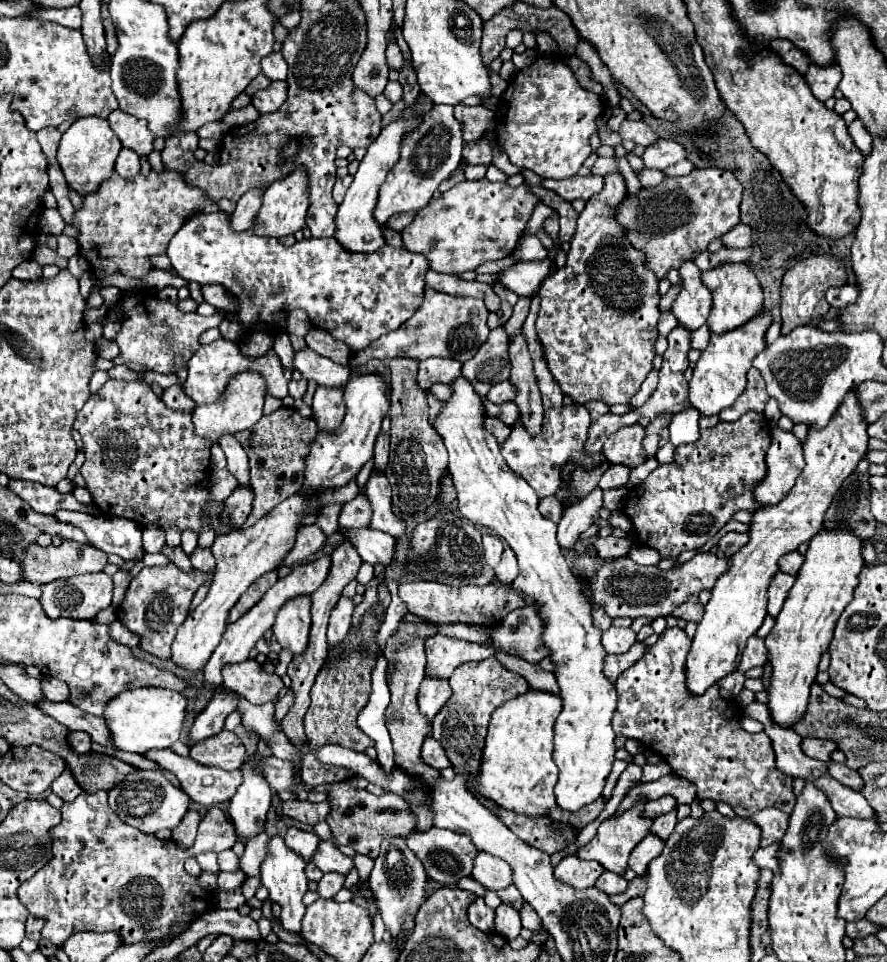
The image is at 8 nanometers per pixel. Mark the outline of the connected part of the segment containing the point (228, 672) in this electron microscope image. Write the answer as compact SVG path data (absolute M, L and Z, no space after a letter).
M255 659L233 663L221 671L225 687L237 691L251 703L277 701L277 693L283 689L279 675L269 675Z

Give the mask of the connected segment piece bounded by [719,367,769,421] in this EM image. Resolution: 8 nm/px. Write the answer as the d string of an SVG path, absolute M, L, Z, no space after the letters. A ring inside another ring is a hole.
M752 367L747 373L747 385L743 395L737 399L737 403L733 403L733 407L727 407L725 411L721 411L719 419L737 421L741 415L745 415L751 409L757 413L763 413L767 397L769 395L765 391L765 381L763 381L761 373Z

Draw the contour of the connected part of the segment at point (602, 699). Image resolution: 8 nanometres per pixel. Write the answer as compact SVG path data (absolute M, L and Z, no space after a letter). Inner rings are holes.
M459 375L451 385L451 397L443 403L437 419L435 419L435 429L441 435L447 451L449 451L449 473L453 479L453 485L457 489L457 501L459 501L459 511L465 519L469 519L475 525L485 525L489 529L493 529L499 537L503 537L509 547L515 551L517 561L519 561L519 575L513 581L513 589L517 589L521 595L529 597L533 601L533 605L537 607L537 613L543 621L543 643L549 649L549 659L555 665L555 679L559 685L559 695L563 699L563 711L559 713L557 721L555 721L555 765L559 767L559 781L555 785L555 797L557 797L557 805L567 809L567 811L577 811L583 805L593 803L605 787L605 781L611 773L611 765L615 761L615 733L611 729L611 721L617 709L617 693L615 693L615 685L605 677L603 669L605 669L605 649L601 645L601 635L603 631L599 627L595 627L593 623L593 605L589 603L589 599L585 597L585 593L581 591L581 581L579 577L571 571L571 567L567 565L565 557L561 555L561 547L557 543L555 531L557 525L549 519L545 519L539 509L537 509L537 495L535 491L525 483L523 477L519 477L517 473L513 473L505 459L499 453L499 443L497 439L493 439L493 433L487 431L483 427L485 423L485 407L483 407L483 397L477 395L477 391L473 391L473 385Z

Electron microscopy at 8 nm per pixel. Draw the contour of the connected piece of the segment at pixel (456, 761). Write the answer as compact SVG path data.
M489 657L479 663L463 663L449 677L449 685L453 689L453 695L433 719L431 735L441 743L441 747L449 755L455 775L461 775L469 785L477 777L477 771L481 765L481 751L485 745L487 723L491 719L493 709L497 709L503 701L525 693L529 685L521 675L501 667L501 663L495 657Z

